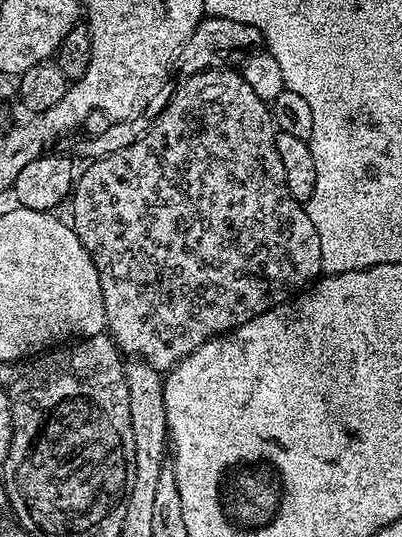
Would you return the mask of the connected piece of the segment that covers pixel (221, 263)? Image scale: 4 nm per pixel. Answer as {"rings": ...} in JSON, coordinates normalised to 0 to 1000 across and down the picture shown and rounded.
{"rings":[[[517,127],[510,134],[478,134],[468,143],[440,160],[428,171],[428,181],[418,186],[418,196],[400,205],[388,216],[388,225],[351,250],[348,255],[331,259],[313,272],[313,279],[294,279],[271,291],[254,291],[226,300],[229,305],[209,322],[197,322],[194,333],[187,337],[184,348],[174,359],[174,382],[179,380],[179,404],[174,415],[182,428],[194,436],[194,443],[204,451],[204,458],[224,473],[224,480],[234,488],[234,495],[244,503],[244,525],[254,540],[254,562],[259,564],[259,601],[264,605],[266,624],[276,626],[279,639],[299,650],[311,665],[336,667],[363,674],[373,682],[383,682],[383,689],[393,689],[403,696],[415,696],[448,676],[460,670],[483,652],[493,652],[493,644],[502,644],[517,633],[535,631],[537,626],[555,626],[560,618],[577,616],[580,611],[602,607],[612,600],[622,600],[627,592],[642,585],[652,585],[667,574],[677,574],[684,566],[701,566],[729,547],[749,542],[759,533],[779,527],[799,512],[796,497],[796,460],[791,458],[794,436],[781,428],[781,421],[771,413],[759,382],[749,374],[734,372],[721,361],[721,354],[711,346],[711,328],[701,317],[701,298],[687,277],[689,236],[677,229],[677,210],[669,196],[652,182],[642,182],[642,175],[632,175],[632,168],[622,168],[622,160],[612,160],[604,140],[595,132],[577,127]]]}

